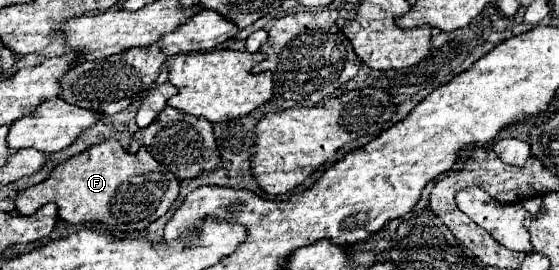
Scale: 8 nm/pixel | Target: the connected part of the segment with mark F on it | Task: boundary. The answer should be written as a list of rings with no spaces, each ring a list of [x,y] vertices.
[[[110,138],[58,164],[44,182],[22,190],[16,198],[16,210],[30,216],[46,202],[54,202],[58,216],[66,222],[100,222],[120,232],[138,232],[164,216],[176,198],[176,176],[164,170],[148,150],[140,148],[136,154],[128,154],[118,140]]]

